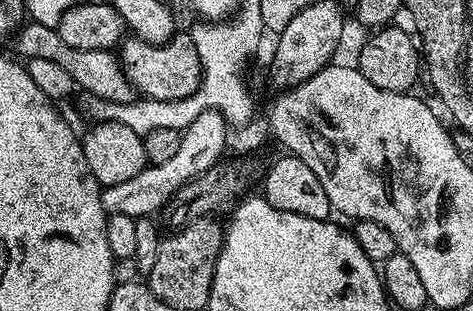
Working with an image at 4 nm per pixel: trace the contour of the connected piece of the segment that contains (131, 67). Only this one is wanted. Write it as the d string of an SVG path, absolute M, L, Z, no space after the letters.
M174 32L170 41L164 41L161 45L152 45L146 41L129 35L122 40L119 46L119 60L125 77L133 84L134 90L142 98L151 101L178 101L191 95L199 87L201 82L201 64L199 63L199 51L195 51L195 43L188 32Z

